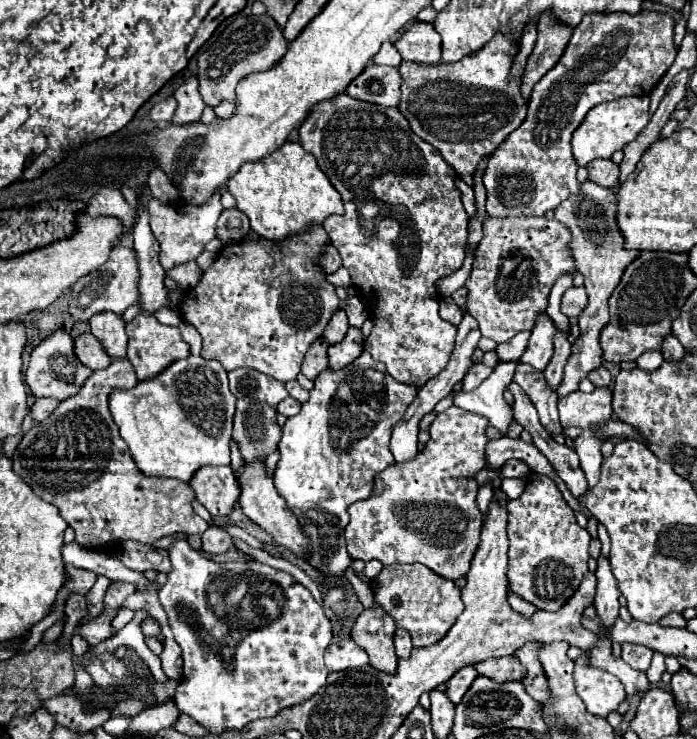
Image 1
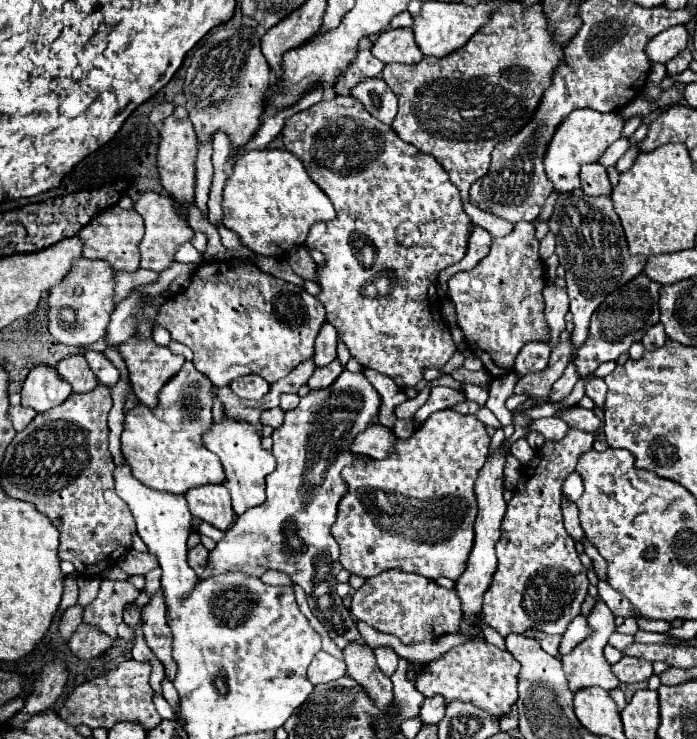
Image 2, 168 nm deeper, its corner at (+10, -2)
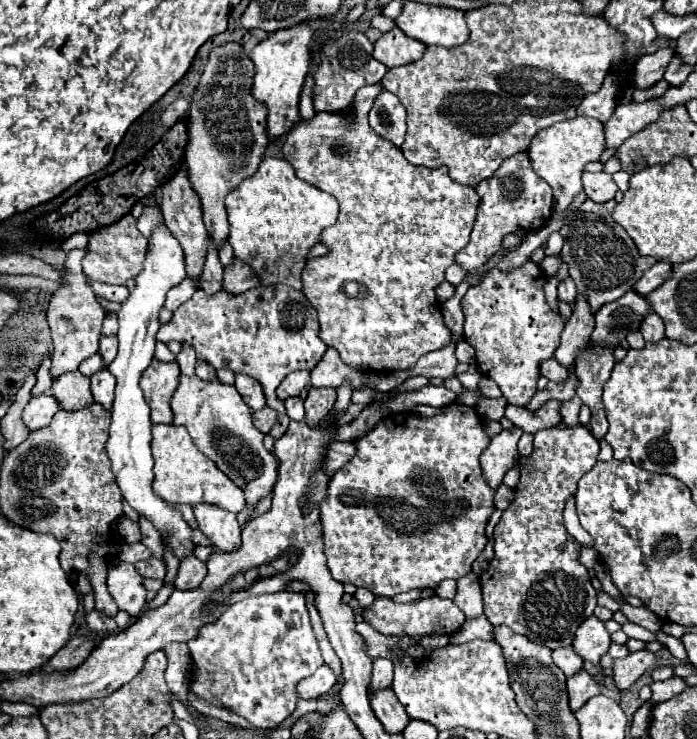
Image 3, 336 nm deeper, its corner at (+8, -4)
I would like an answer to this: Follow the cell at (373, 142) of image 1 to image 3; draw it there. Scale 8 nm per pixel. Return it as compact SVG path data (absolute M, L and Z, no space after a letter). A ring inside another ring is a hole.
M375 84L375 86L363 86L361 90L357 90L355 98L353 98L353 104L351 104L351 110L341 110L331 114L331 112L317 112L311 120L299 120L293 124L293 128L285 134L285 142L283 142L283 156L285 160L289 160L295 168L295 174L309 182L311 186L323 190L323 192L329 192L331 196L337 198L339 202L339 218L337 222L323 230L323 236L321 236L321 244L325 244L329 248L329 252L325 256L319 256L319 258L313 258L307 262L301 278L303 278L303 294L307 296L307 300L311 302L311 306L319 312L319 324L321 324L321 338L327 346L333 346L339 350L339 356L341 360L351 366L353 370L359 370L359 372L385 372L385 370L409 370L417 364L417 360L427 354L427 352L433 352L433 350L441 350L445 346L451 344L451 330L443 324L443 316L441 316L441 306L437 304L437 296L435 296L435 288L437 284L441 284L445 280L445 268L449 268L451 264L455 264L455 254L461 252L467 244L469 244L469 234L473 230L473 222L475 222L475 212L477 212L477 204L479 204L479 196L475 194L473 188L469 186L461 186L457 182L453 182L447 174L447 168L439 166L439 168L425 168L425 166L415 166L411 164L403 152L393 146L387 138L379 138L379 134L375 134L369 126L369 120L367 120L367 108L373 106L373 100L375 96L379 94L379 88L381 84Z

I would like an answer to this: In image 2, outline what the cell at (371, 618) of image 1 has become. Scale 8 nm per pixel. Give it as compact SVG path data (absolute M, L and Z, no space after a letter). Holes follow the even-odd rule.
M349 644L343 650L343 656L347 664L347 674L357 680L361 688L365 688L379 710L387 710L393 702L393 684L383 672L379 672L373 650L369 646Z

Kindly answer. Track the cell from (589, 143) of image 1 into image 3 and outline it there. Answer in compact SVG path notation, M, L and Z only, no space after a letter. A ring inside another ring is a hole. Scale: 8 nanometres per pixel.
M577 116L573 120L557 122L555 126L543 130L543 134L535 136L535 142L531 142L527 152L535 172L541 178L545 178L547 184L553 188L553 214L561 214L573 202L573 198L583 190L579 176L585 164L599 160L603 150L605 150L603 124L589 116Z

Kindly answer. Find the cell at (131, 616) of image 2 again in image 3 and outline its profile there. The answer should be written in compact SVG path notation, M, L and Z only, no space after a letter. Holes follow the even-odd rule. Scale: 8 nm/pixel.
M115 560L109 566L107 588L119 610L125 610L129 616L139 616L145 608L145 588L141 586L141 576L133 564Z

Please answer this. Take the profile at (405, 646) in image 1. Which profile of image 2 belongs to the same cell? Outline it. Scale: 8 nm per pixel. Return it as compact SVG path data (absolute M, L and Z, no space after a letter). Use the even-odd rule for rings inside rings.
M375 648L375 662L377 662L377 668L385 674L385 676L391 676L397 668L397 662L399 662L399 656L391 650L391 648Z

